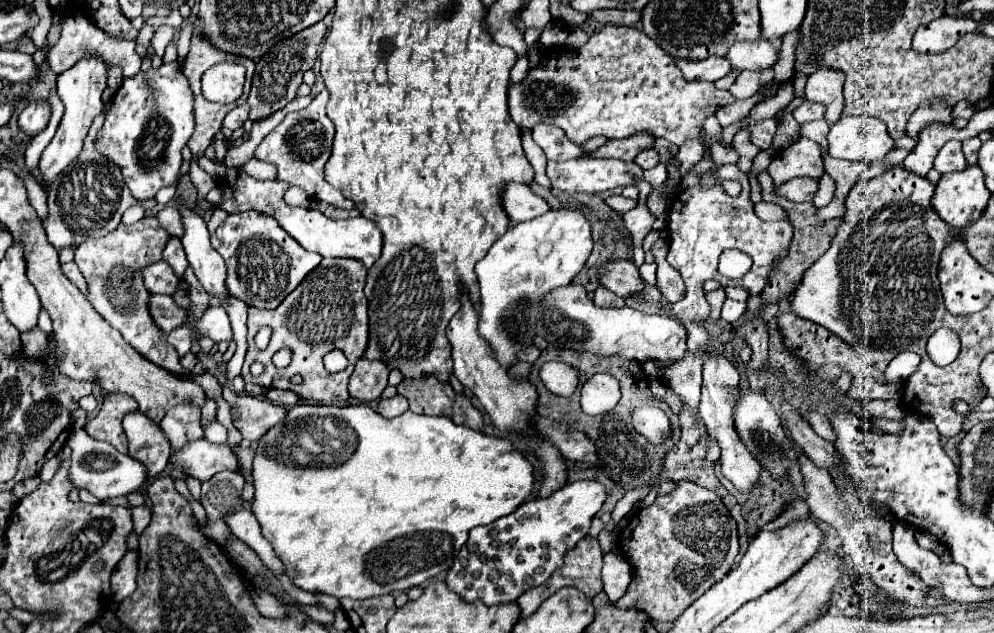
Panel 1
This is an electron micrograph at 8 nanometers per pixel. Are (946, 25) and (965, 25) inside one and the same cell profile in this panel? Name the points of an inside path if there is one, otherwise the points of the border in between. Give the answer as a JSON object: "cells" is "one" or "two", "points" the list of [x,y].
{"cells":"one","points":[[956,25]]}

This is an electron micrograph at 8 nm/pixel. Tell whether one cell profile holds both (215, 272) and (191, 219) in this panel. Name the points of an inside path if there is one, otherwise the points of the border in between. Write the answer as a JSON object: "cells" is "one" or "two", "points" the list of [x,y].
{"cells":"one","points":[[197,248]]}

